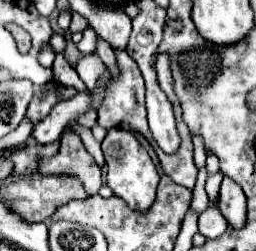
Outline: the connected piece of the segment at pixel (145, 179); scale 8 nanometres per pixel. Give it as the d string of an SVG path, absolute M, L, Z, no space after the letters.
M111 129L103 141L103 155L107 163L107 185L113 193L133 209L133 211L147 211L155 201L155 191L159 185L159 173L155 163L151 161L149 153L139 145L133 133L125 129Z

